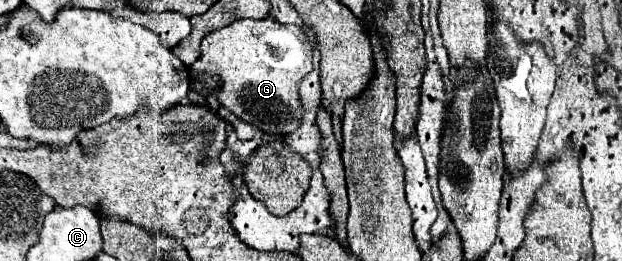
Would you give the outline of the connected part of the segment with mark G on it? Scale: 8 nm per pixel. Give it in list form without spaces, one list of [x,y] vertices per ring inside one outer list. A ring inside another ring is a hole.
[[[272,18],[262,20],[236,20],[230,26],[212,30],[202,40],[202,54],[190,66],[192,76],[214,74],[218,76],[218,88],[208,90],[218,98],[218,102],[236,114],[240,120],[260,128],[270,134],[288,134],[296,130],[302,118],[302,106],[298,100],[298,82],[312,70],[312,46],[314,42],[306,38],[306,34],[294,24],[280,24]]]

